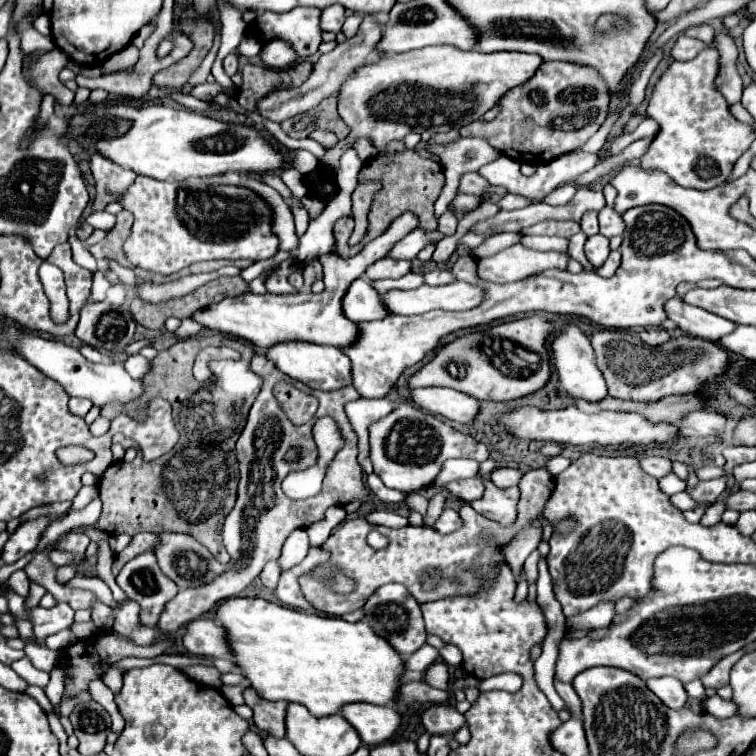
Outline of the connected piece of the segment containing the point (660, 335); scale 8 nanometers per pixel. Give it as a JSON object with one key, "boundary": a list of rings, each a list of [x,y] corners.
{"boundary":[[[647,328],[647,330],[641,330],[641,340],[647,344],[647,346],[659,346],[663,344],[665,340],[669,340],[669,334],[661,328]]]}

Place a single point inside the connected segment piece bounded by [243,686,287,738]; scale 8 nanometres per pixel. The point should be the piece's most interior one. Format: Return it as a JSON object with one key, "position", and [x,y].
{"position":[269,717]}

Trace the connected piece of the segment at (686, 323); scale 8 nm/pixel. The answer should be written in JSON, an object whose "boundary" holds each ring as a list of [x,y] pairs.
{"boundary":[[[671,298],[665,304],[665,312],[667,312],[667,318],[673,320],[683,334],[693,336],[693,338],[717,340],[717,338],[733,332],[733,328],[735,328],[735,322],[715,316],[703,308],[685,304],[681,298]]]}

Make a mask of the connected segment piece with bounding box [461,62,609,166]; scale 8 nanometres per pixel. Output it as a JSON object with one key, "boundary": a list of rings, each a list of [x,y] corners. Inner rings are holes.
{"boundary":[[[543,62],[531,80],[527,80],[525,84],[515,86],[513,90],[503,94],[503,98],[497,102],[497,106],[499,106],[499,114],[495,116],[495,120],[487,122],[485,118],[479,118],[471,126],[463,126],[463,130],[461,130],[463,136],[467,136],[467,130],[471,132],[471,128],[477,128],[479,134],[475,134],[475,136],[485,138],[501,154],[505,154],[517,162],[529,162],[529,164],[541,166],[553,158],[559,158],[559,156],[583,146],[601,128],[601,124],[605,122],[605,118],[609,114],[609,96],[607,96],[605,84],[599,80],[599,76],[593,68],[577,66],[571,62]]]}

